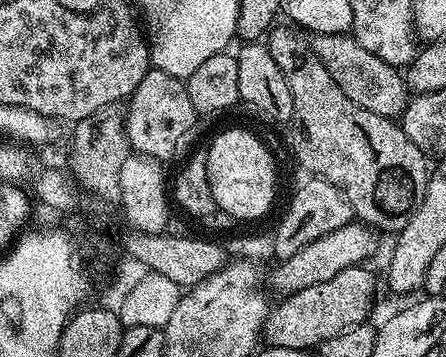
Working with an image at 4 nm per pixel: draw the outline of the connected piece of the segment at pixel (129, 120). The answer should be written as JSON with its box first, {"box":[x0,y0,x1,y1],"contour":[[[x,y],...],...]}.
{"box":[124,69,198,161],"contour":[[[149,69],[146,77],[134,89],[127,100],[124,112],[124,131],[128,134],[129,148],[137,155],[147,155],[149,159],[169,161],[180,151],[184,138],[198,122],[194,105],[190,105],[190,93],[185,80],[170,77],[170,73],[162,73]]]}

